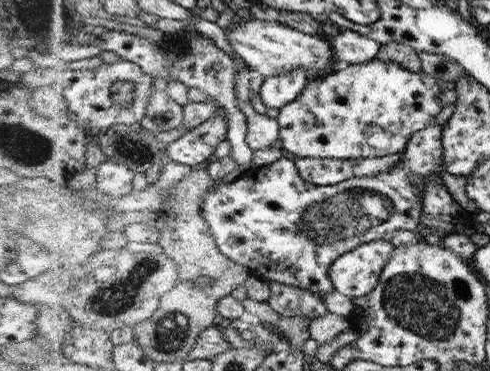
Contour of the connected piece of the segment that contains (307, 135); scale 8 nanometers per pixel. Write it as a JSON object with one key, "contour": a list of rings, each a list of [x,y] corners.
{"contour":[[[372,59],[362,64],[340,67],[337,71],[330,72],[326,74],[326,76],[312,78],[308,82],[307,87],[300,93],[300,97],[294,103],[289,103],[280,110],[278,118],[281,123],[281,140],[283,141],[284,149],[286,149],[289,154],[298,157],[298,159],[367,160],[396,154],[400,155],[404,149],[407,148],[408,140],[410,140],[416,132],[420,132],[424,128],[434,124],[436,115],[442,111],[444,106],[437,97],[444,91],[440,90],[439,83],[441,84],[440,79],[436,79],[423,71],[414,73],[410,69],[404,69],[402,65],[398,65],[394,61],[378,61],[377,59]]]}

